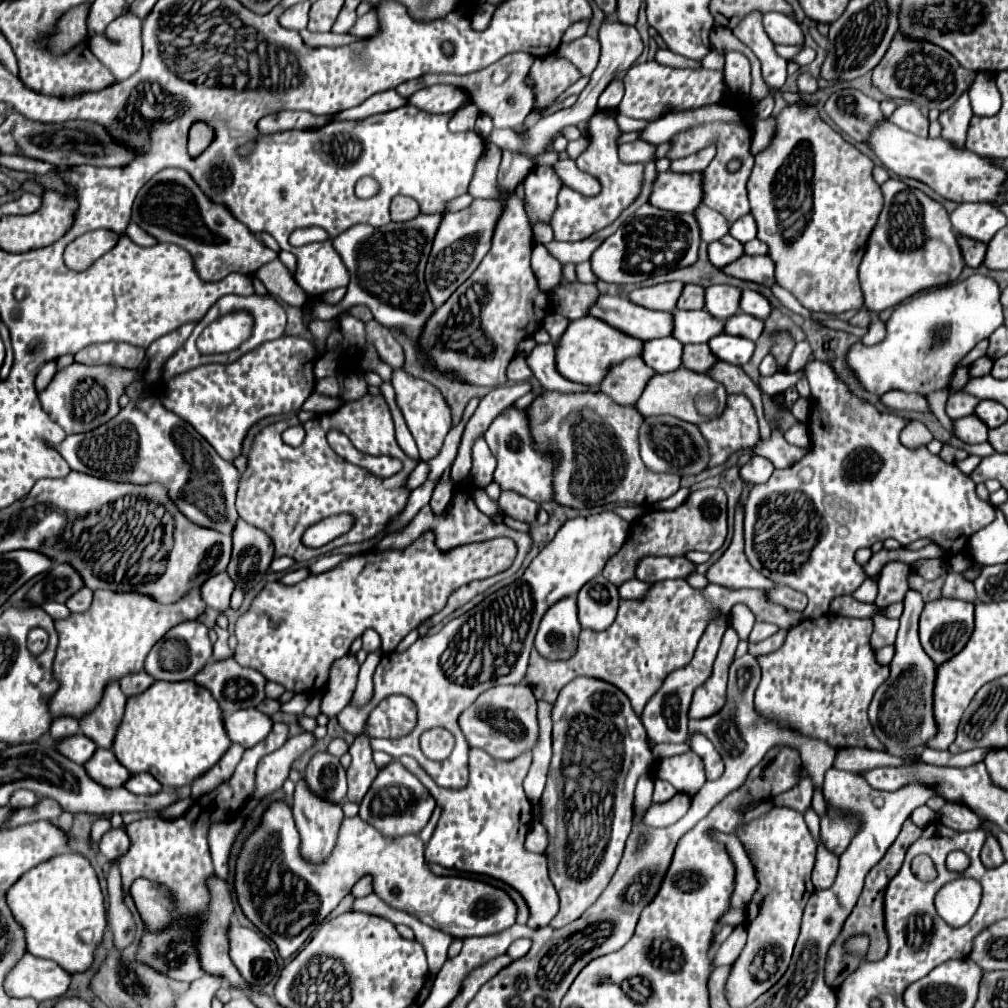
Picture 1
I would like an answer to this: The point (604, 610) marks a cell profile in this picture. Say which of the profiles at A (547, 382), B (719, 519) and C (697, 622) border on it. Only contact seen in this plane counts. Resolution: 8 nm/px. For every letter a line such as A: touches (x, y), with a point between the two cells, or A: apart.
A: apart
B: touches (609, 580)
C: touches (609, 625)

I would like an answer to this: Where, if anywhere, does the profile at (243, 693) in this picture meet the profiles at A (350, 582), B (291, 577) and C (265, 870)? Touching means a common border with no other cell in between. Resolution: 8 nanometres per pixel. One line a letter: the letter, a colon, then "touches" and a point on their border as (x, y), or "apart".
A: touches (250, 667)
B: apart
C: apart

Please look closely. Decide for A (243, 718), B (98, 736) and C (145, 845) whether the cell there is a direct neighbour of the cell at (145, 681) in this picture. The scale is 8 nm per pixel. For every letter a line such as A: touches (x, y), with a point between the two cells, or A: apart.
A: apart
B: touches (121, 689)
C: apart

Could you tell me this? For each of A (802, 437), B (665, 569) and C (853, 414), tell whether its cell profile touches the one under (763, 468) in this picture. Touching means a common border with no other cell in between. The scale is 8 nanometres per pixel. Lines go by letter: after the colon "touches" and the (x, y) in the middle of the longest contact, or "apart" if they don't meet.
A: apart
B: apart
C: touches (765, 481)

